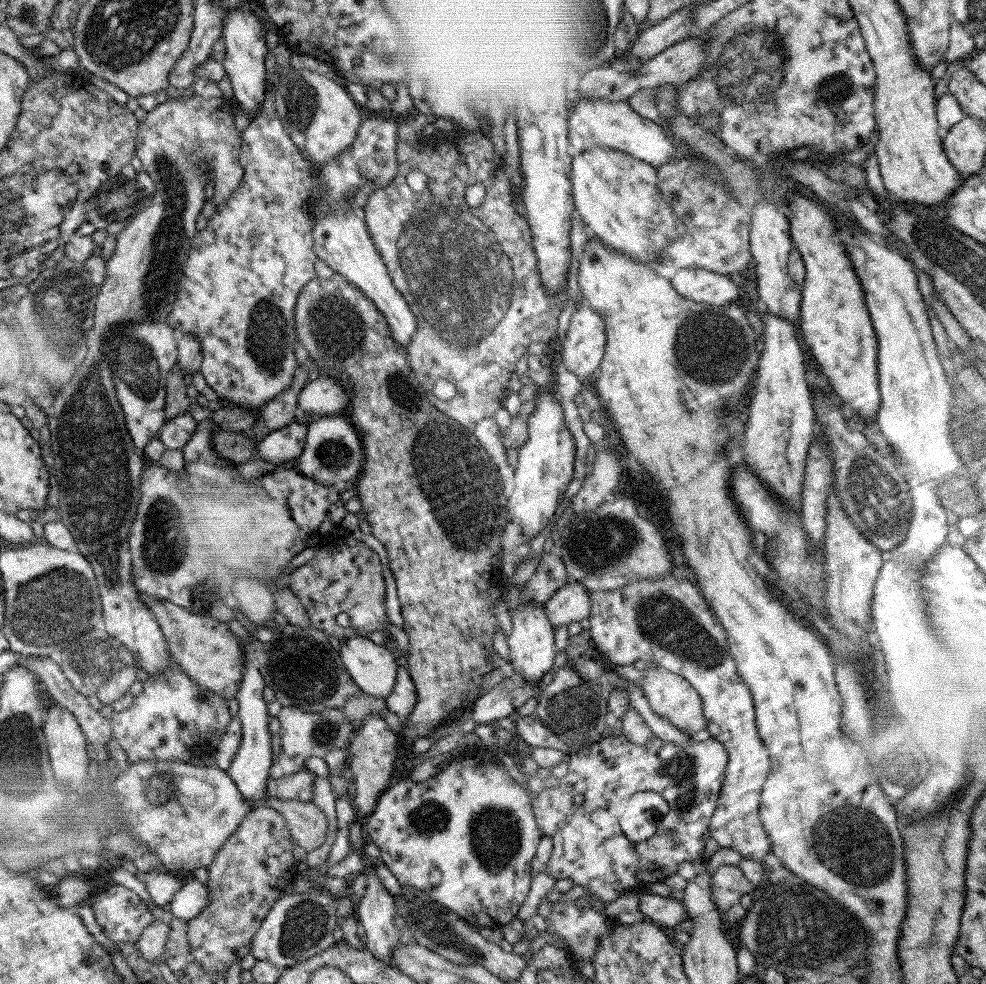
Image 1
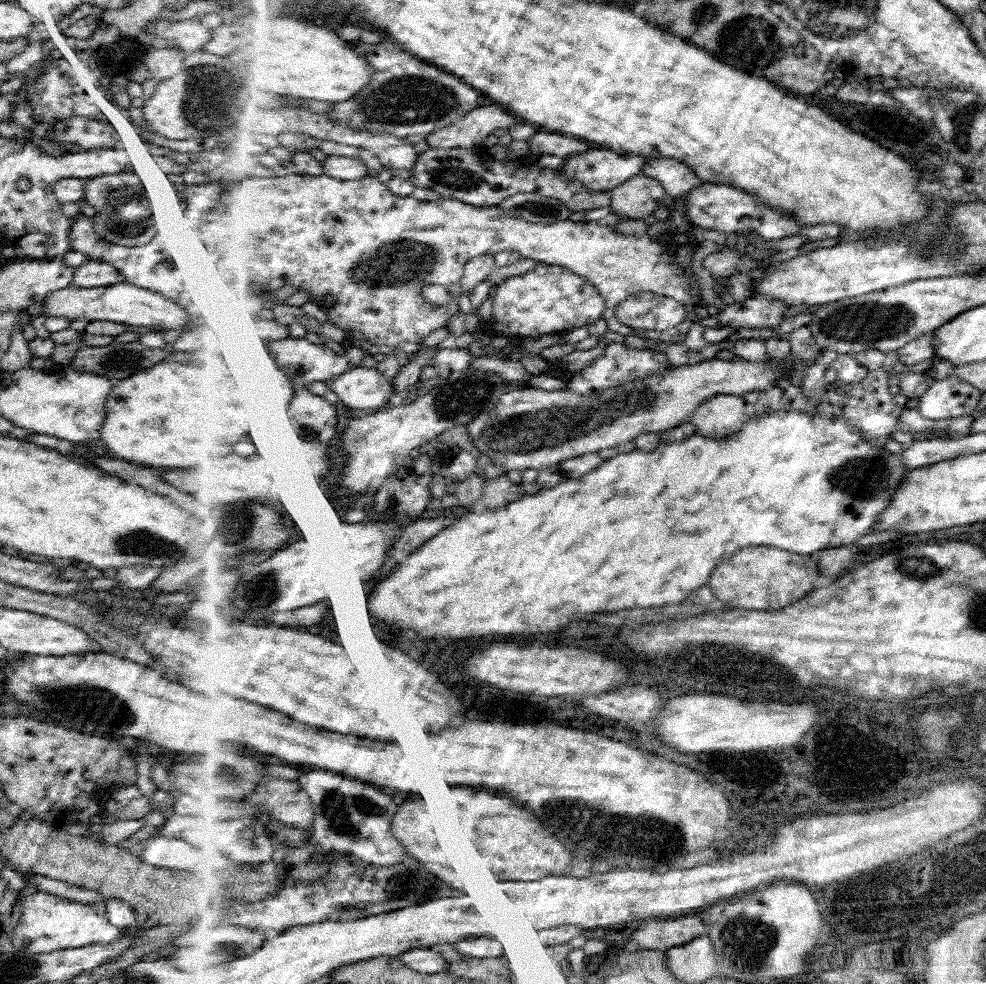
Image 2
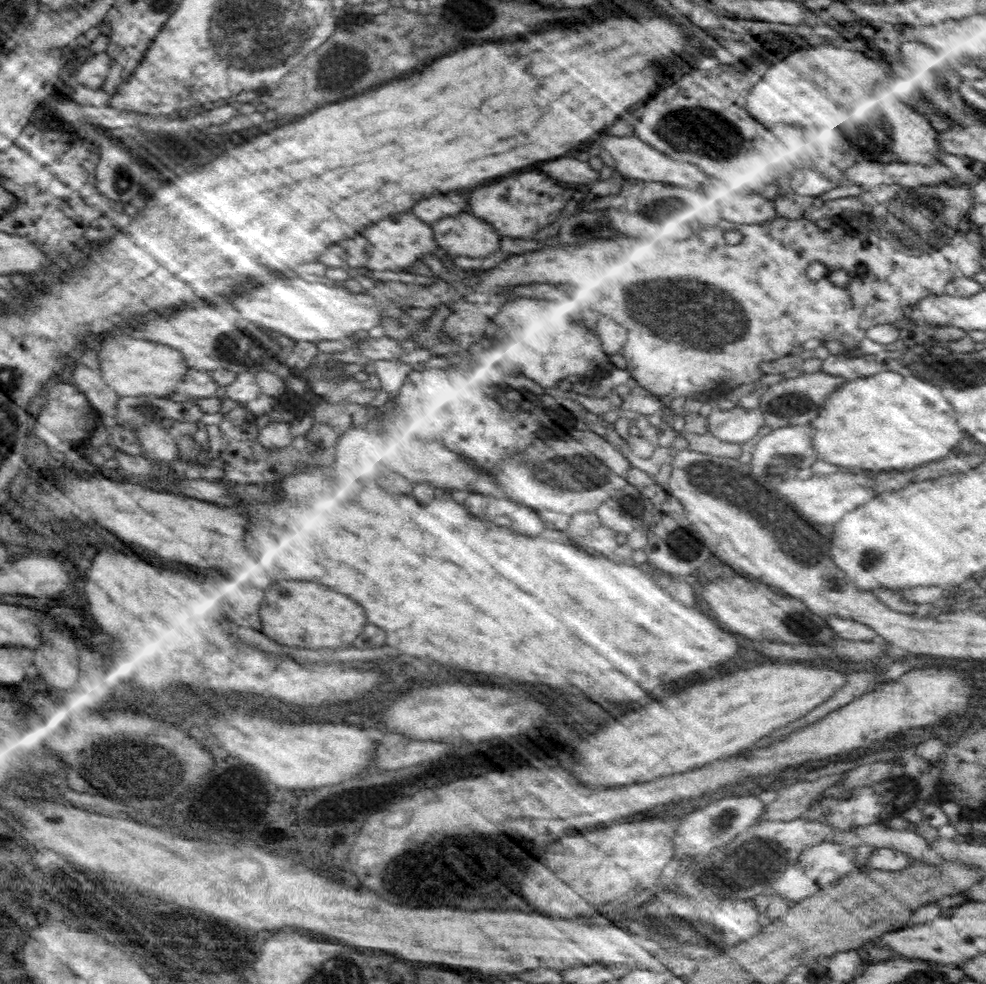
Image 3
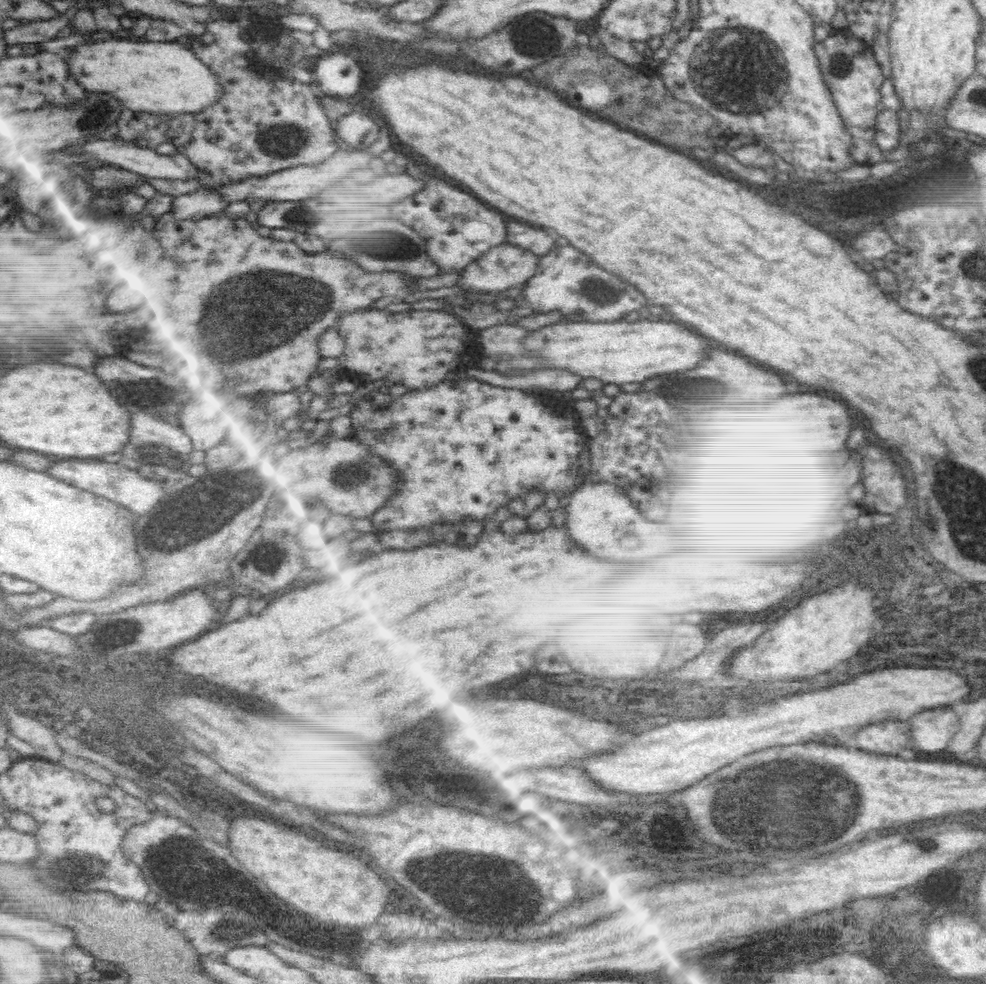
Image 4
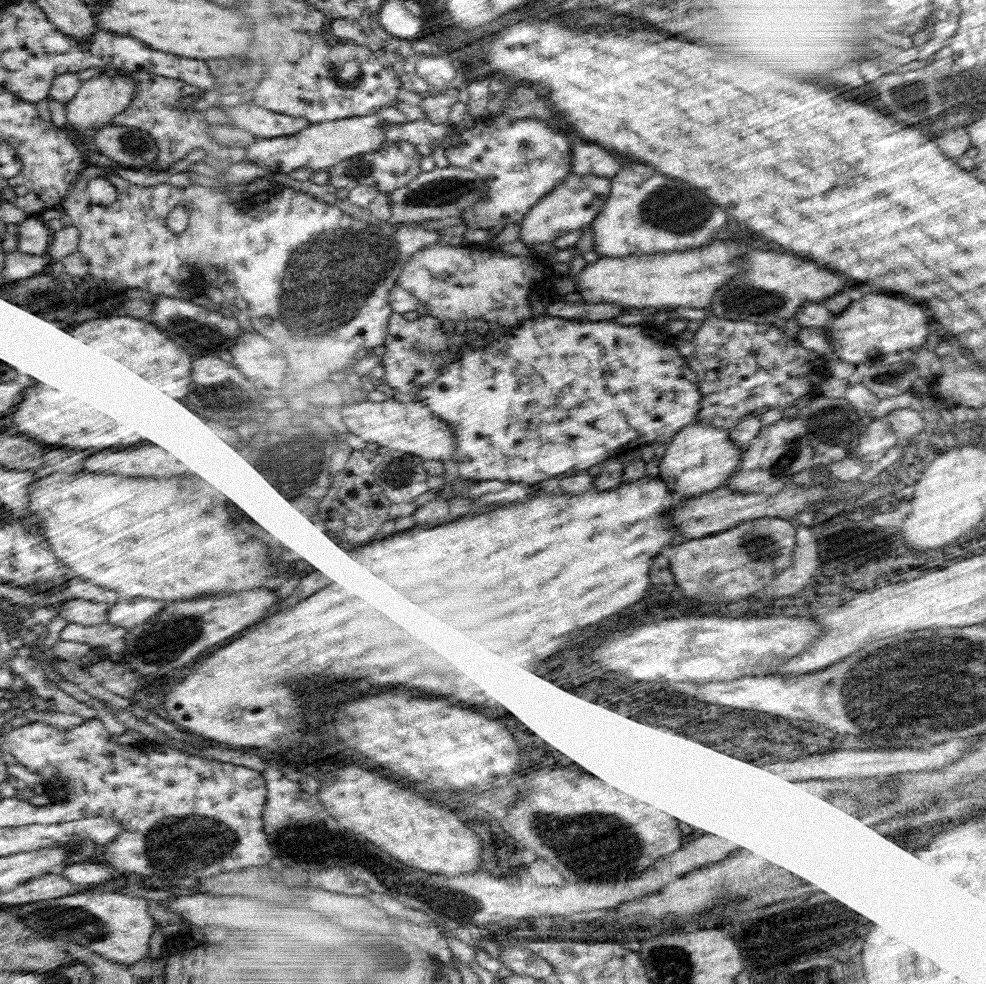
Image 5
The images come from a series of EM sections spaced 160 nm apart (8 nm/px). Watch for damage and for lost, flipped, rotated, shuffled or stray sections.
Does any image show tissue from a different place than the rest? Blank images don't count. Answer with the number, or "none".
1

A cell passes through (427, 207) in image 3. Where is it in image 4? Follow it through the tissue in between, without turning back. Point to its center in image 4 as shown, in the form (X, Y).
(536, 242)

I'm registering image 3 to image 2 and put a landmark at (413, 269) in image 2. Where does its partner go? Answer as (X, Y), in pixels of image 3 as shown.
(662, 310)

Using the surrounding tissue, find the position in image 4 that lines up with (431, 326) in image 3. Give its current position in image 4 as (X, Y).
(543, 353)

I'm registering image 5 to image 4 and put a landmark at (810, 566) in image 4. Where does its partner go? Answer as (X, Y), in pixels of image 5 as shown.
(919, 462)

